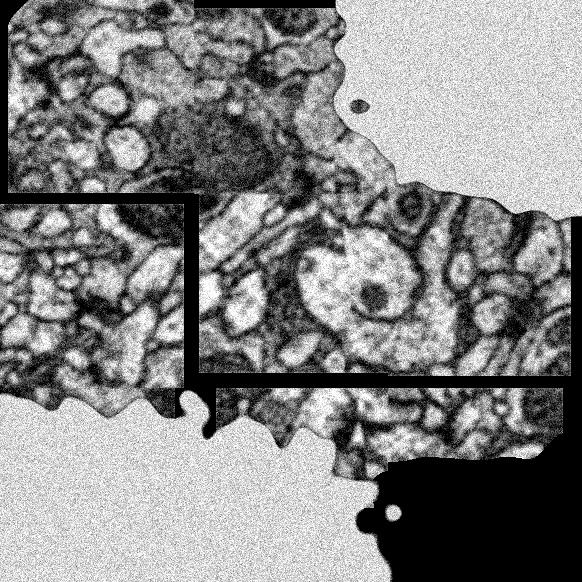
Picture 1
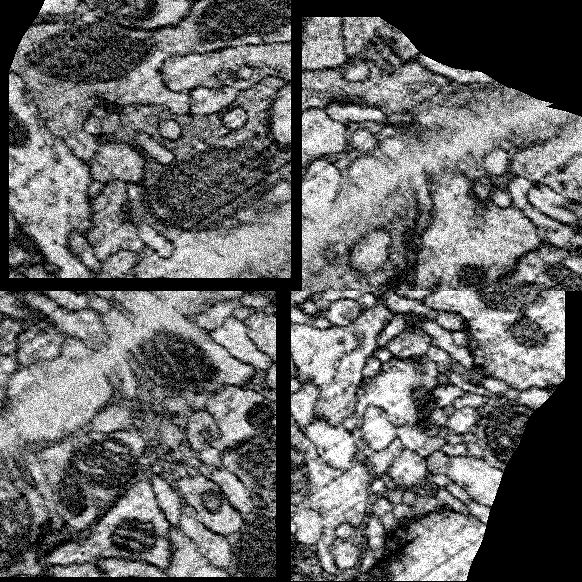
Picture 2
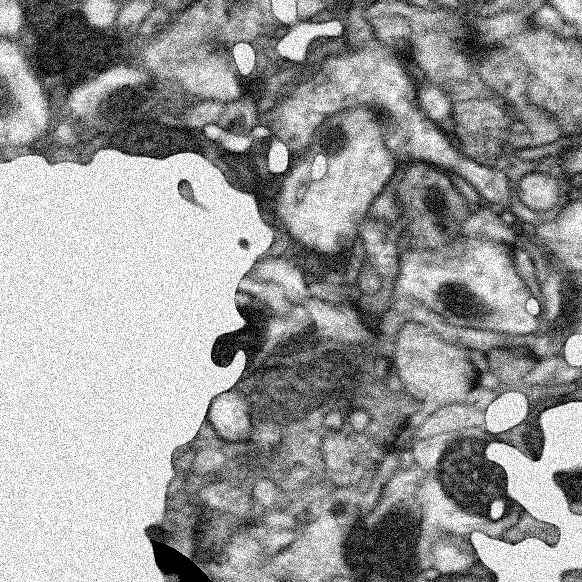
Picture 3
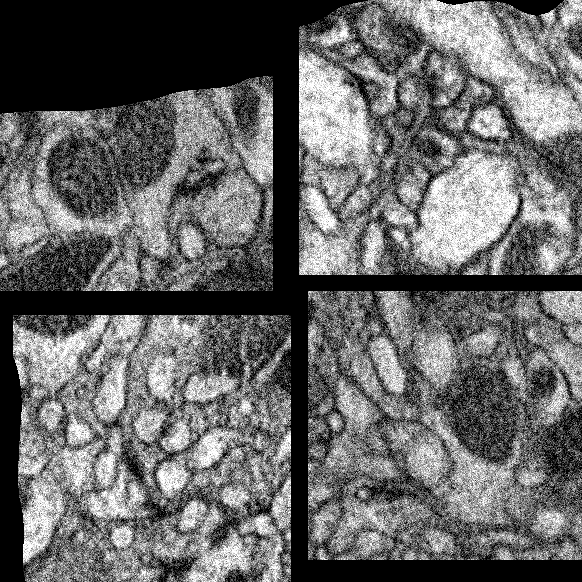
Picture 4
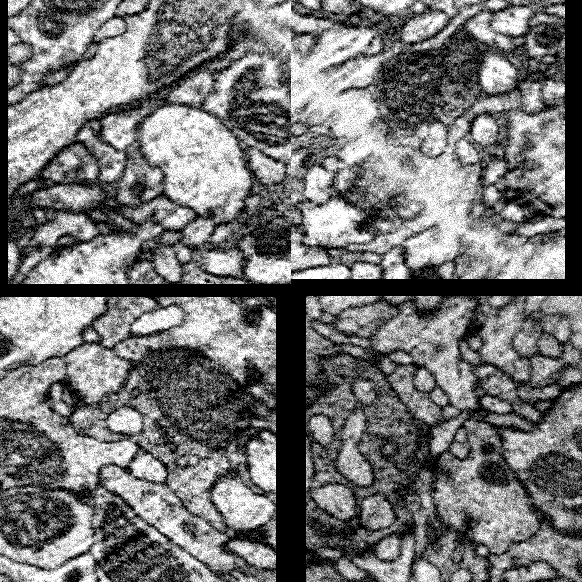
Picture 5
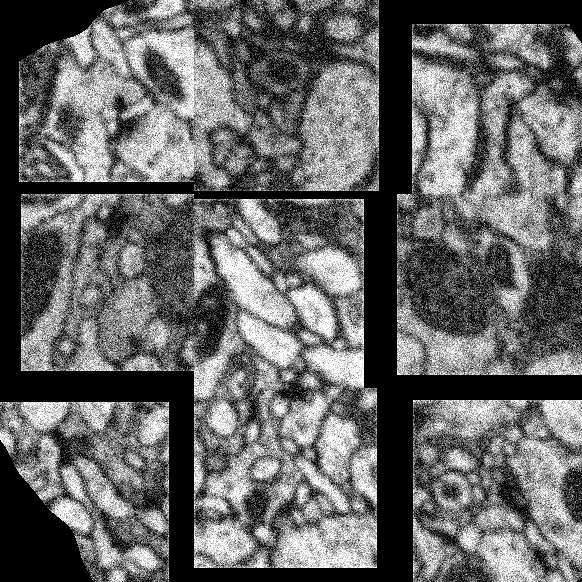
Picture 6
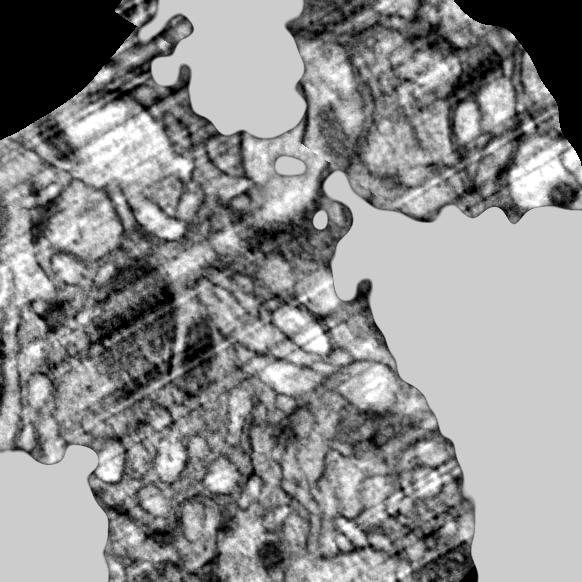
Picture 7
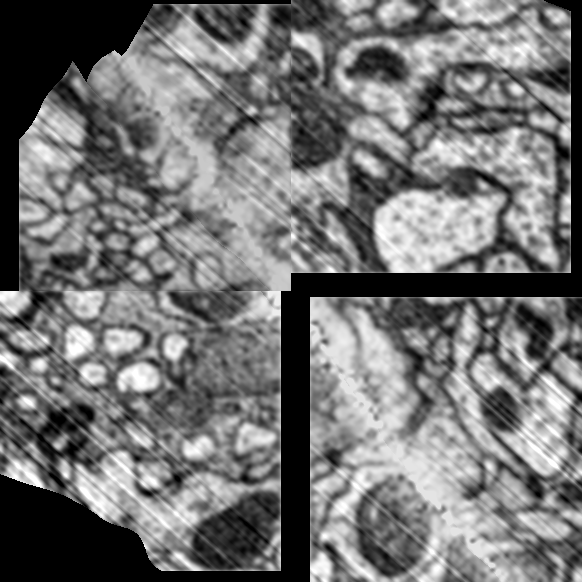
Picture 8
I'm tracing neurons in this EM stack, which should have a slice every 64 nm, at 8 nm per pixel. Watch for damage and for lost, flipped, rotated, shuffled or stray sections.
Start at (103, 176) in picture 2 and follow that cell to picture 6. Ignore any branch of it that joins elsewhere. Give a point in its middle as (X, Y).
(162, 147)

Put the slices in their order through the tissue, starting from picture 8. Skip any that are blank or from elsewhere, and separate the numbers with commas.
8, 3, 1, 6, 7, 4, 5, 2

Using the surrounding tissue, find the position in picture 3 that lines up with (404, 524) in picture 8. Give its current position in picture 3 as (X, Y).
(485, 469)

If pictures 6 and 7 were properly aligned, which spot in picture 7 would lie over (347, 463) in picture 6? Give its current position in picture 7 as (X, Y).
(354, 496)

